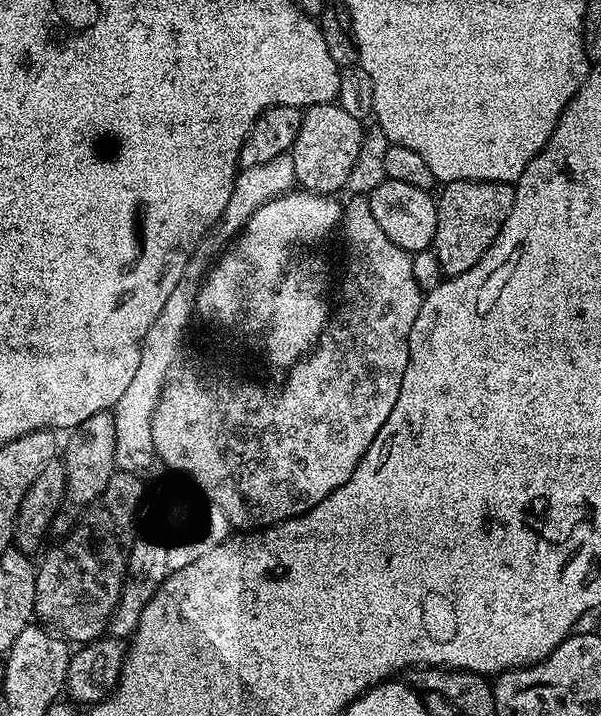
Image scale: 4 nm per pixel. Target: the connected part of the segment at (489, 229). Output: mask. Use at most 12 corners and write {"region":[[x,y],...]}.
{"region":[[511,183],[439,189],[432,239],[445,277],[473,268],[514,206]]}

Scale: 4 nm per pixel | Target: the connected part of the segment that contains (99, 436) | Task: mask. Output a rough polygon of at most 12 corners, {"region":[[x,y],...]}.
{"region":[[94,414],[67,433],[63,538],[117,471],[116,418]]}

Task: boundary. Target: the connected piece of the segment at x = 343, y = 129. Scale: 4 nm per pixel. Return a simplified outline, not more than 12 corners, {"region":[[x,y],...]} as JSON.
{"region":[[339,103],[303,109],[290,153],[305,192],[348,188],[365,125]]}

